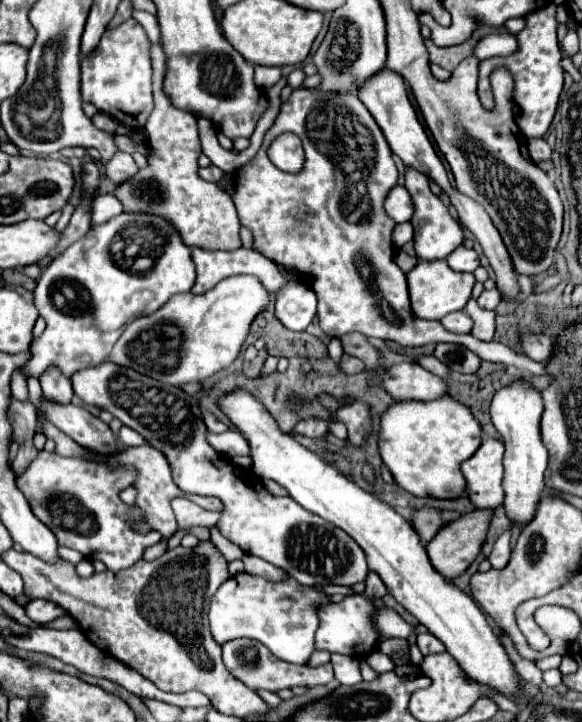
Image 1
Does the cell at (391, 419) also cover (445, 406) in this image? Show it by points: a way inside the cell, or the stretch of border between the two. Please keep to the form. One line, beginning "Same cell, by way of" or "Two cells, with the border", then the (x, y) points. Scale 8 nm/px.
Same cell, by way of (418, 415)

